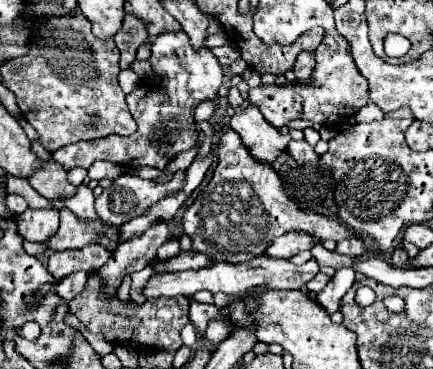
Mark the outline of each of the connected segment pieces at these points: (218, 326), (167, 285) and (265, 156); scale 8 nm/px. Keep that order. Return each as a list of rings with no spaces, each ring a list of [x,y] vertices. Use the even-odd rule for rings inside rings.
[[[212,322],[206,330],[206,340],[208,342],[222,342],[230,334],[230,328],[222,322]]]
[[[258,256],[250,262],[244,264],[230,264],[230,262],[214,262],[214,266],[210,268],[202,268],[202,270],[184,270],[178,274],[152,274],[143,294],[146,298],[158,298],[158,296],[186,296],[192,298],[198,290],[208,290],[212,294],[216,292],[224,292],[224,294],[242,294],[246,290],[302,290],[306,286],[306,282],[310,278],[314,278],[318,274],[318,264],[312,260],[308,260],[302,266],[294,266],[290,260],[274,260],[274,258],[266,258],[266,256]]]
[[[254,104],[236,112],[230,118],[230,126],[242,136],[242,142],[250,148],[250,154],[260,162],[274,162],[290,142],[290,136],[280,134],[278,128],[270,126]]]

